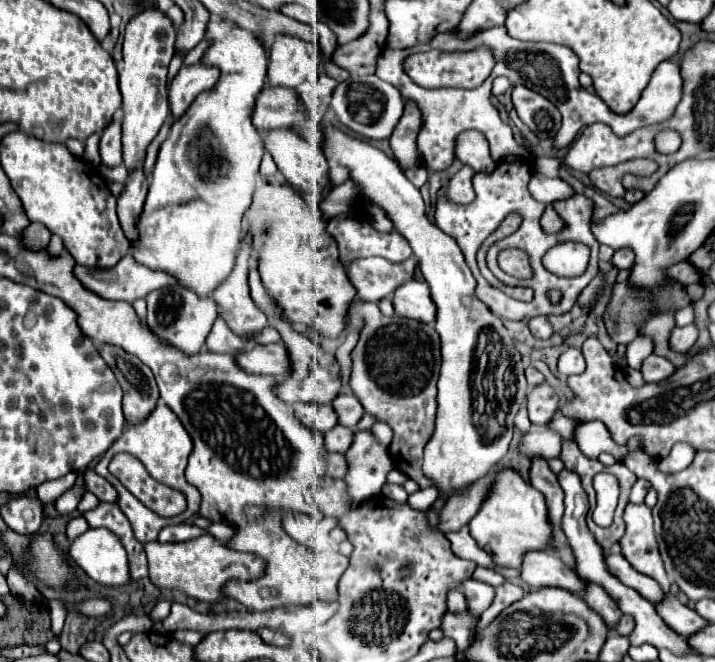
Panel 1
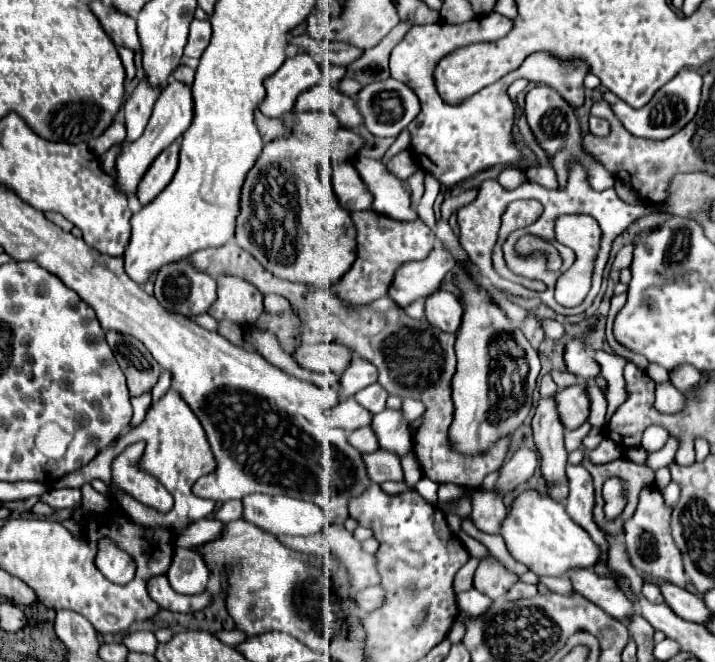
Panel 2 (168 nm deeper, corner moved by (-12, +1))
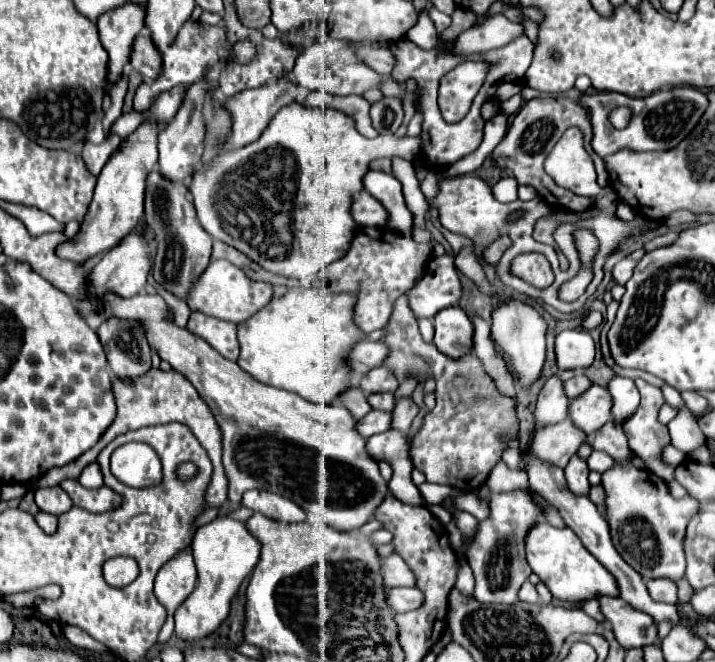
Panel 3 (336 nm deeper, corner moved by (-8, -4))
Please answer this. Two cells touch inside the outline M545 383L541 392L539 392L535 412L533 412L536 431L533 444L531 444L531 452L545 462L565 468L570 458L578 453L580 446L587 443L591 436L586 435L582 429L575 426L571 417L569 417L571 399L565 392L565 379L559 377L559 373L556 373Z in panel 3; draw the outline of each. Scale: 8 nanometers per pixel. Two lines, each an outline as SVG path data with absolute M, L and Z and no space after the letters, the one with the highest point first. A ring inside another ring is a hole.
M556 373L545 383L539 392L535 412L533 412L536 428L556 424L569 417L571 399L565 392L565 379Z
M571 417L549 424L546 427L536 428L531 452L545 462L565 468L580 446L587 443L591 436L574 425Z

